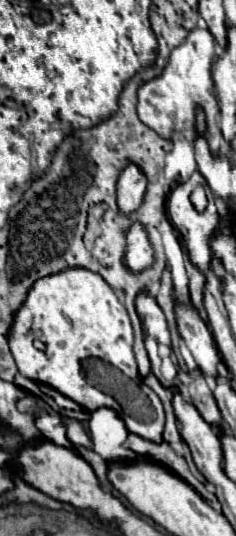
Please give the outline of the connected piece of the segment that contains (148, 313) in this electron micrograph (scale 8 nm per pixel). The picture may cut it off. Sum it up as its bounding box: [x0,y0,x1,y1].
[135,297,171,379]

